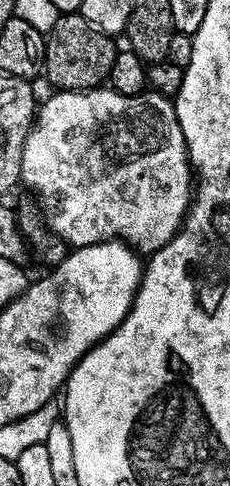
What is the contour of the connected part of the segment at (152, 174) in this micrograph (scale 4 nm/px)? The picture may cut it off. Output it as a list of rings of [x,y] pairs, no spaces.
[[[108,86],[91,88],[87,92],[57,90],[52,94],[54,96],[42,108],[40,105],[36,109],[33,126],[23,146],[20,178],[22,185],[26,184],[31,191],[37,192],[41,212],[45,215],[45,224],[49,227],[46,229],[73,248],[91,246],[104,240],[120,240],[138,253],[152,254],[167,246],[167,242],[171,242],[171,238],[175,238],[177,232],[181,231],[181,225],[185,222],[185,216],[189,213],[189,206],[195,195],[195,173],[189,162],[189,151],[185,145],[183,130],[179,126],[176,103],[170,97],[161,96],[152,90],[143,91],[137,96],[124,96]]]

